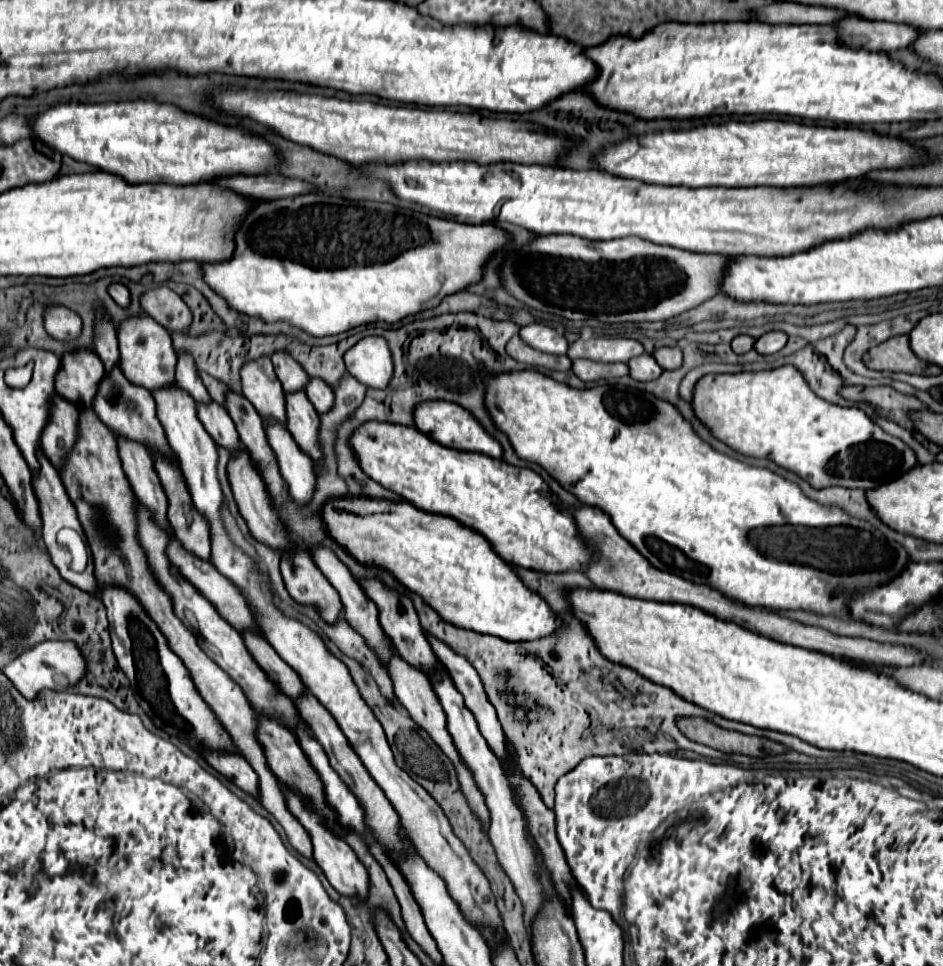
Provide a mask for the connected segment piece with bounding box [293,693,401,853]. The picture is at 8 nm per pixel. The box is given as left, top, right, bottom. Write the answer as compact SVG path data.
M303 693L301 697L293 699L299 717L309 725L311 733L317 737L317 741L321 745L325 745L325 751L329 753L329 763L333 765L333 769L337 769L337 773L341 775L343 781L349 781L349 789L353 789L353 793L357 793L357 797L361 797L361 807L365 809L365 817L369 817L371 829L375 833L375 837L379 837L379 841L385 845L385 849L389 849L389 853L393 849L401 847L401 841L397 841L397 821L399 815L393 809L393 805L389 803L389 799L385 797L385 793L379 789L379 785L371 779L369 771L365 769L365 765L361 763L361 759L357 757L357 753L353 751L353 747L349 745L347 737L341 733L337 721L333 719L333 715L311 695L311 693Z

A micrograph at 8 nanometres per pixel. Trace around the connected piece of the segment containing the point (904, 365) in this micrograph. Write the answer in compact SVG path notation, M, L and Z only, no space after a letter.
M893 337L865 355L865 365L877 371L901 371L901 373L917 373L923 375L927 363L919 359L911 347L909 337Z

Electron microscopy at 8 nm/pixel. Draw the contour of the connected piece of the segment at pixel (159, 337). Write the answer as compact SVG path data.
M137 317L123 321L117 333L119 333L119 351L121 351L121 371L133 385L145 387L149 391L167 389L175 385L177 355L171 345L169 331L157 325L157 321L153 321L151 317Z

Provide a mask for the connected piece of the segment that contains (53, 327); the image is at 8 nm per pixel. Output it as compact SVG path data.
M57 305L57 307L49 307L45 311L45 329L51 337L55 337L59 341L71 341L81 335L83 323L77 313L69 311L67 307Z

